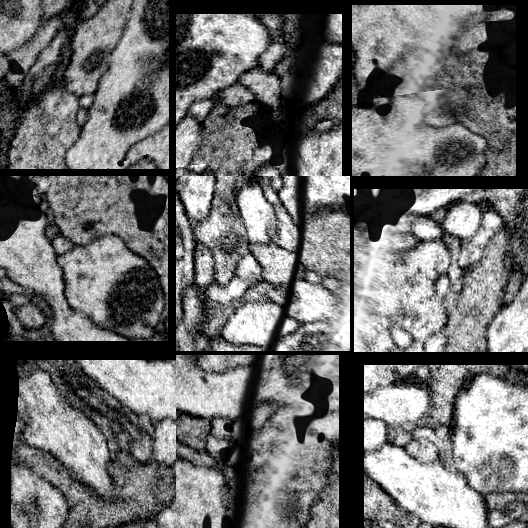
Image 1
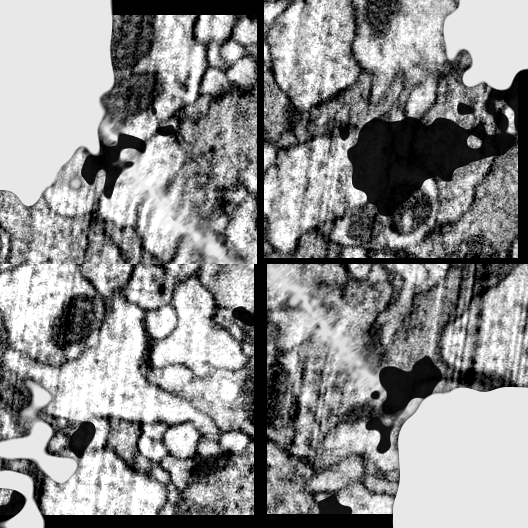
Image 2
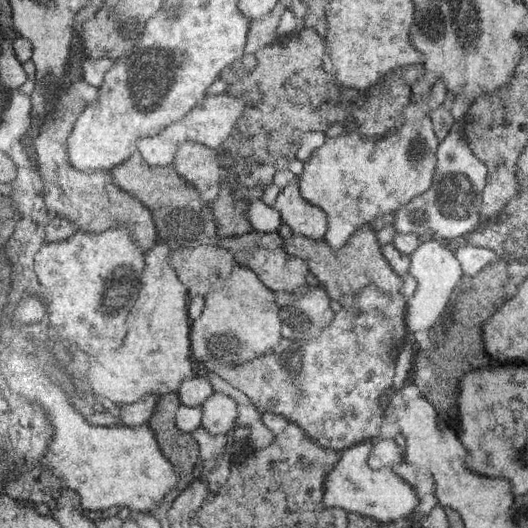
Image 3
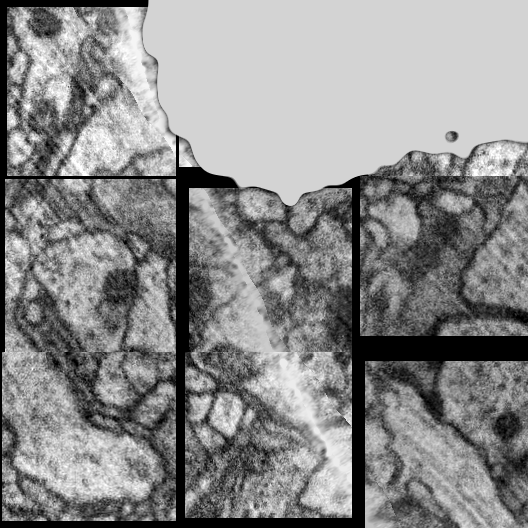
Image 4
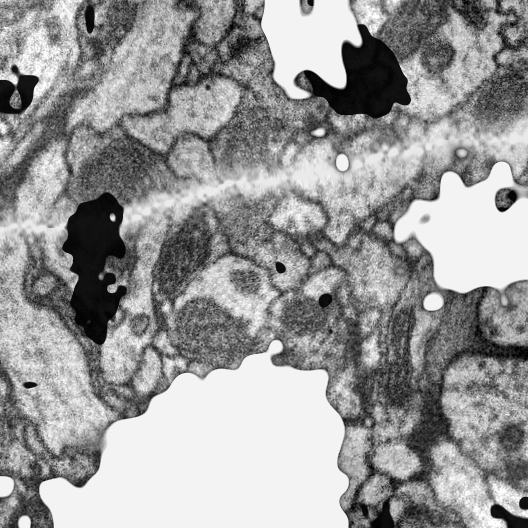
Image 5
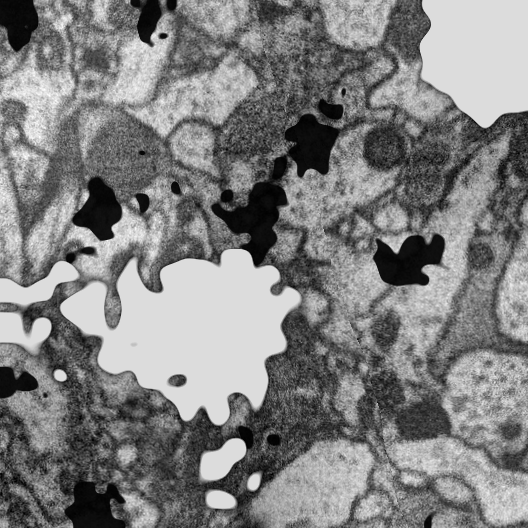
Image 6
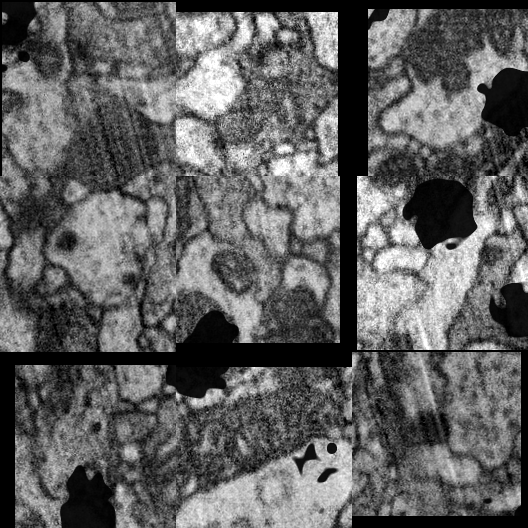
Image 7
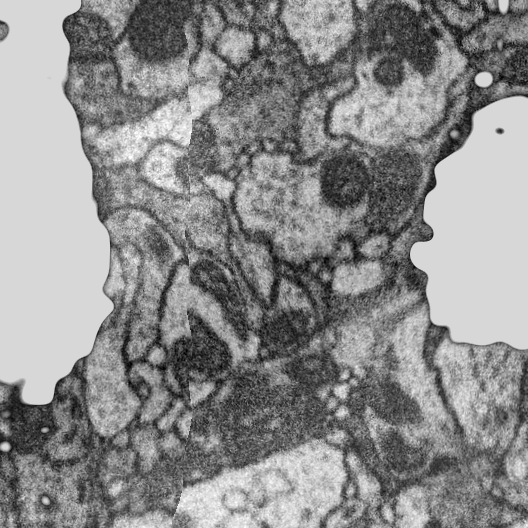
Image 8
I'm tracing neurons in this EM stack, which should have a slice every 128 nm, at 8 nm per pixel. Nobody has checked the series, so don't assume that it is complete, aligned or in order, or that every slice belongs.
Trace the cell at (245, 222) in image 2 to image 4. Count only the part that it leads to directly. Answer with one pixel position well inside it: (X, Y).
(258, 205)

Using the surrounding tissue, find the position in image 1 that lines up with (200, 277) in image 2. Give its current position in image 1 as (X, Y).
(250, 253)

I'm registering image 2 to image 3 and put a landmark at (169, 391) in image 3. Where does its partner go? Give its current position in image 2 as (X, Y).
(133, 410)

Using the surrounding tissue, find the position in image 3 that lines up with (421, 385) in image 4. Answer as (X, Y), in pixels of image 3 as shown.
(451, 410)

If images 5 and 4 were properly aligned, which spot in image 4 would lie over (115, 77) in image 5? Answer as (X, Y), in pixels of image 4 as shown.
(128, 107)

